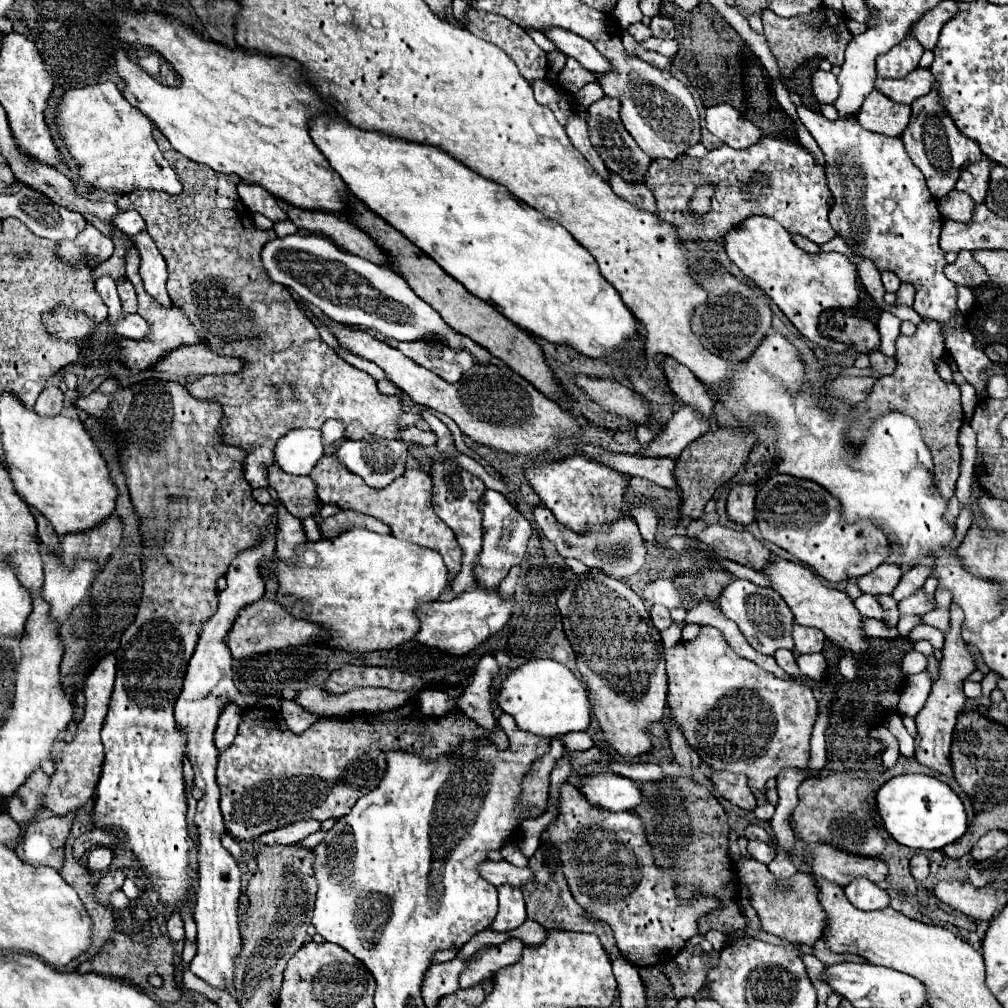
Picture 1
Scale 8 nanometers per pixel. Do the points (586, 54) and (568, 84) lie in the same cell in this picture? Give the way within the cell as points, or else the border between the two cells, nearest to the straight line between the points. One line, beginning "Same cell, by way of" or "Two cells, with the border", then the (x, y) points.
Two cells, with the border (568, 57), (578, 60), (578, 63), (581, 63), (585, 68), (587, 68), (587, 70), (590, 70), (591, 72), (594, 72), (596, 75), (598, 75)

